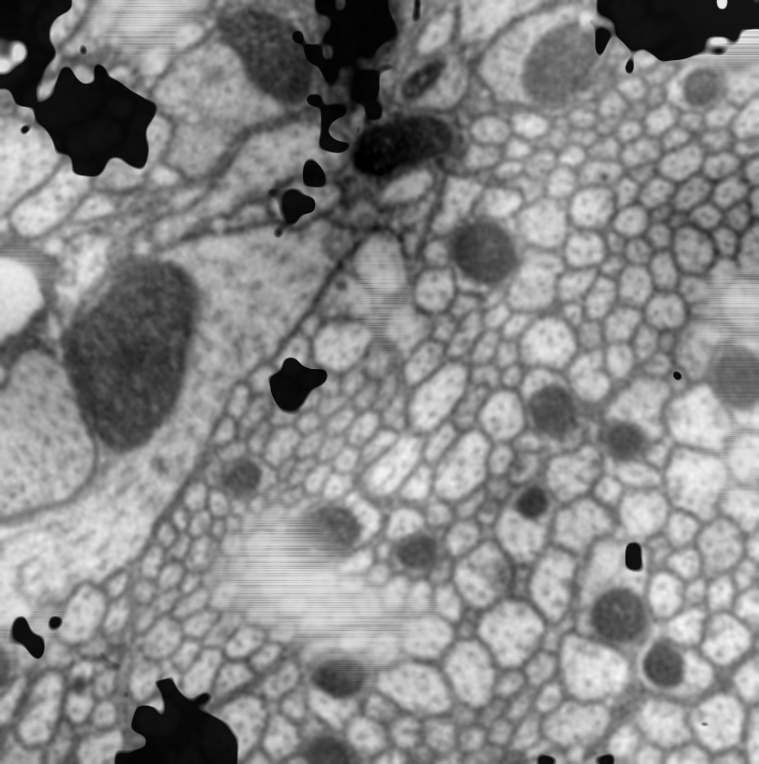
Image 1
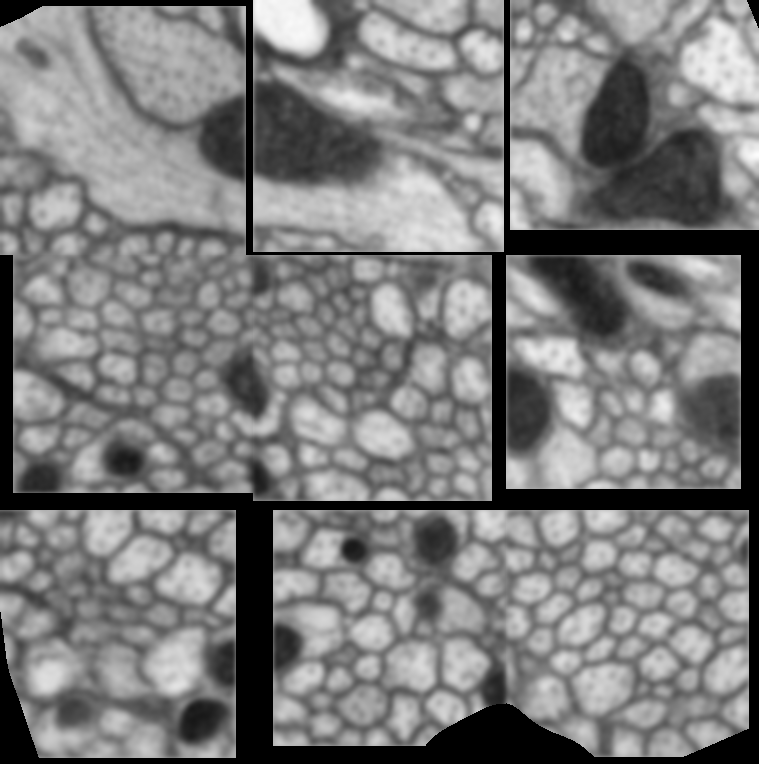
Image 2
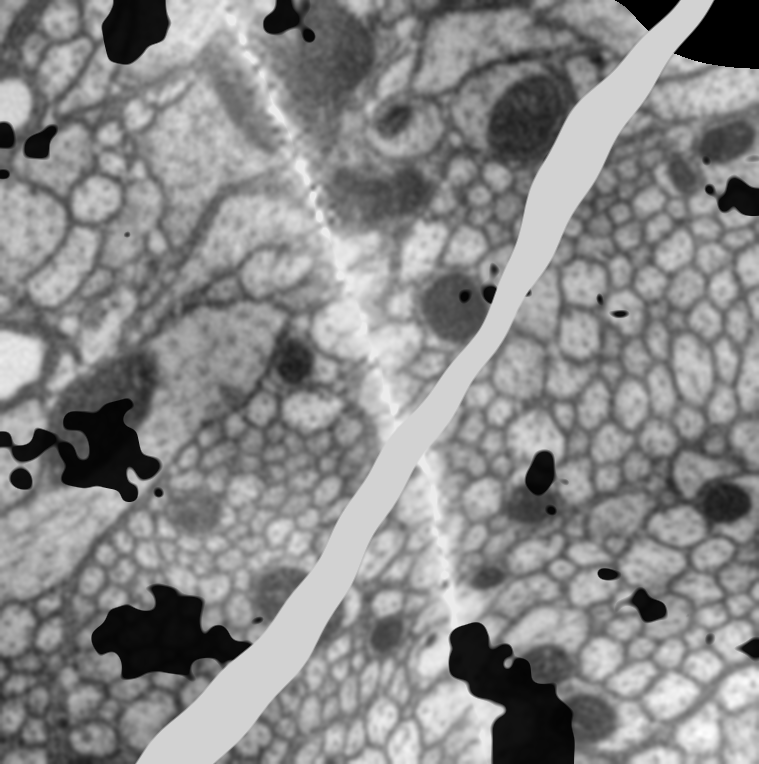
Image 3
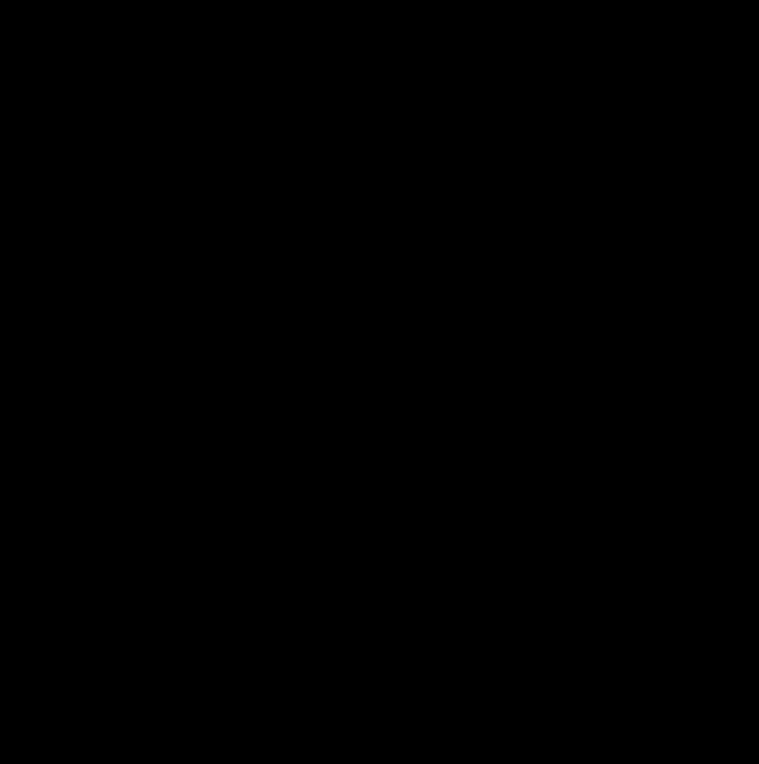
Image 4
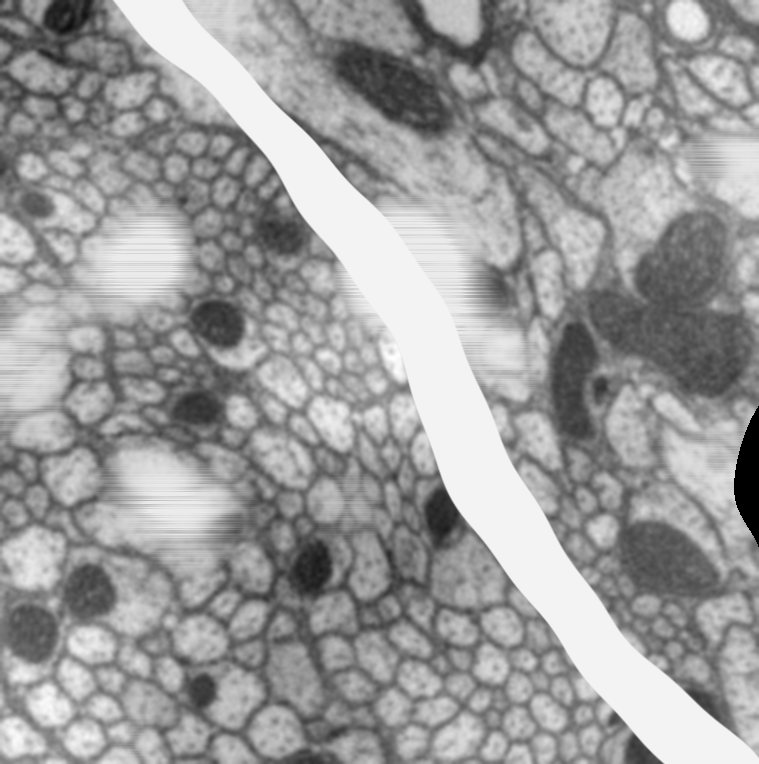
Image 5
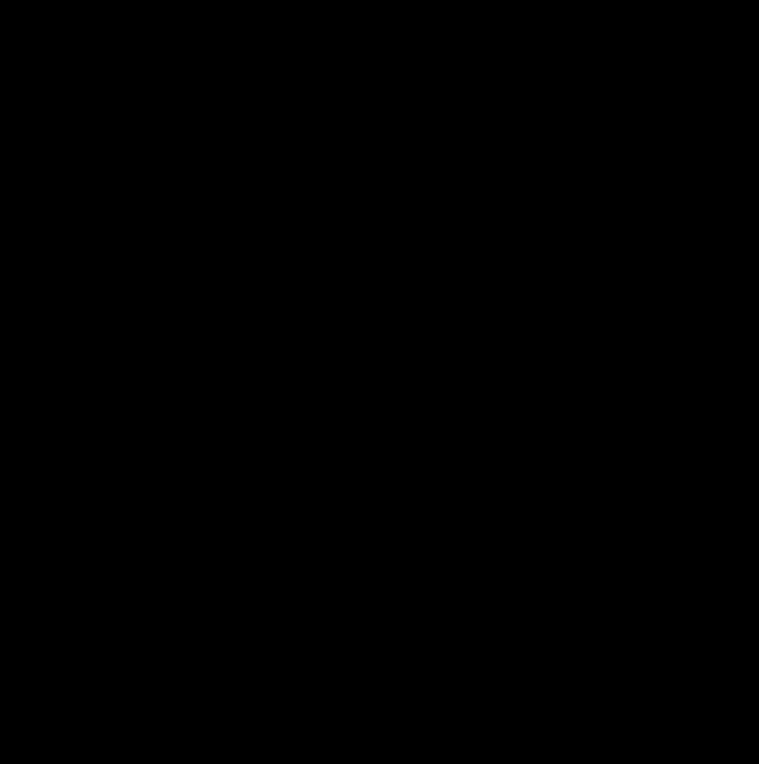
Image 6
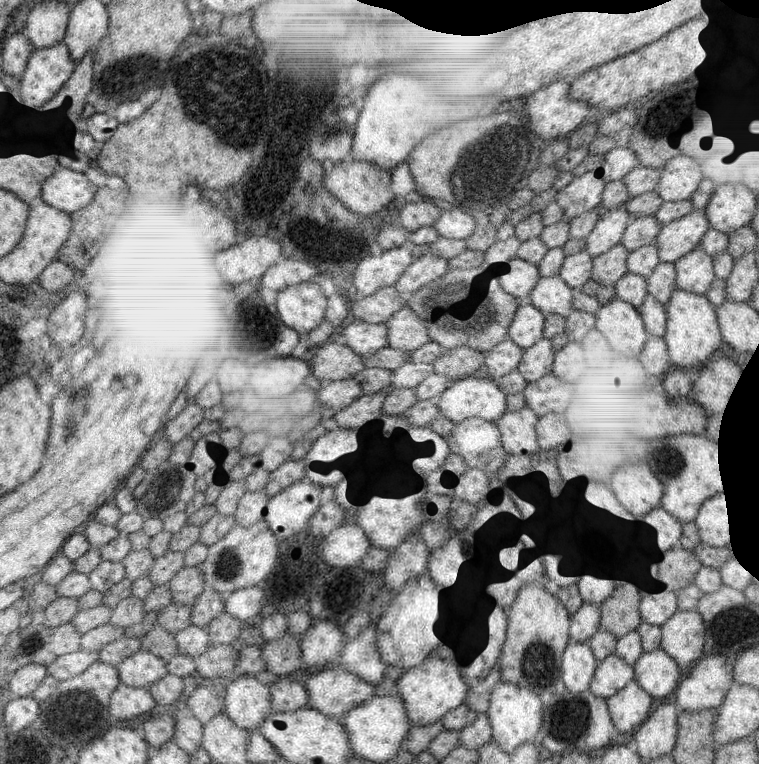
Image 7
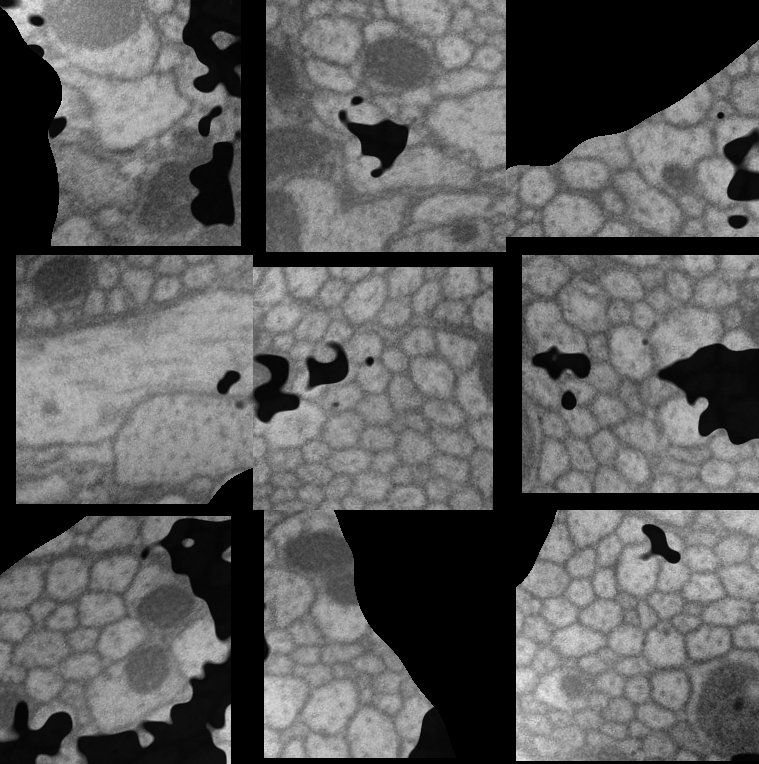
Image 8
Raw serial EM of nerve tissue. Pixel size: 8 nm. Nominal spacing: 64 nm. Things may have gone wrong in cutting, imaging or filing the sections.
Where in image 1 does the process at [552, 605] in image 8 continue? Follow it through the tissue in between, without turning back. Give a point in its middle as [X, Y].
[718, 165]

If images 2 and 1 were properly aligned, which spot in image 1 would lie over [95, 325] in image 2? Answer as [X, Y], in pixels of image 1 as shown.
[197, 646]

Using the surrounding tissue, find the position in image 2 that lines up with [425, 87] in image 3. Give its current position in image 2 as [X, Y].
[697, 295]

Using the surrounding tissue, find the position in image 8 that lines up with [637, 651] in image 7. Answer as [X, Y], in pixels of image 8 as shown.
[65, 609]

